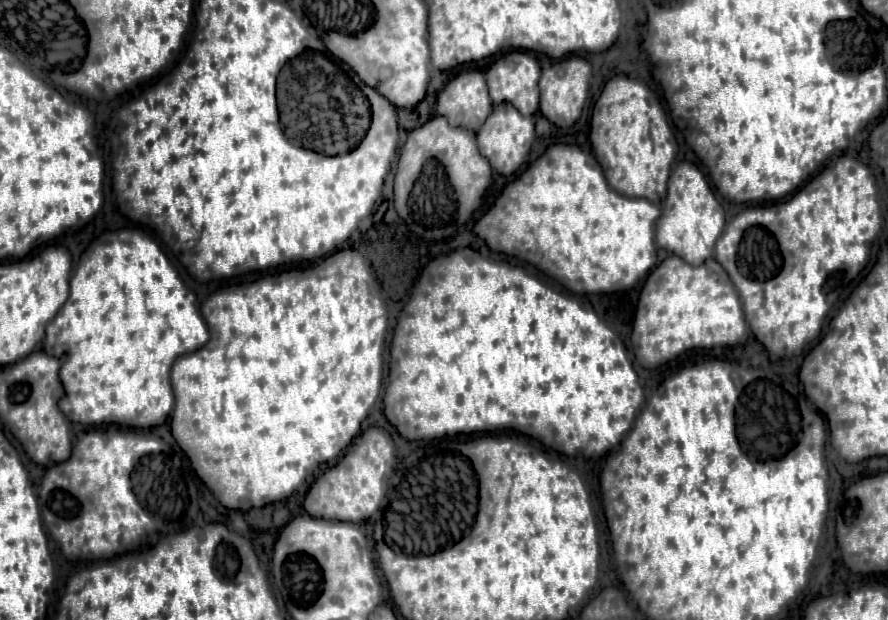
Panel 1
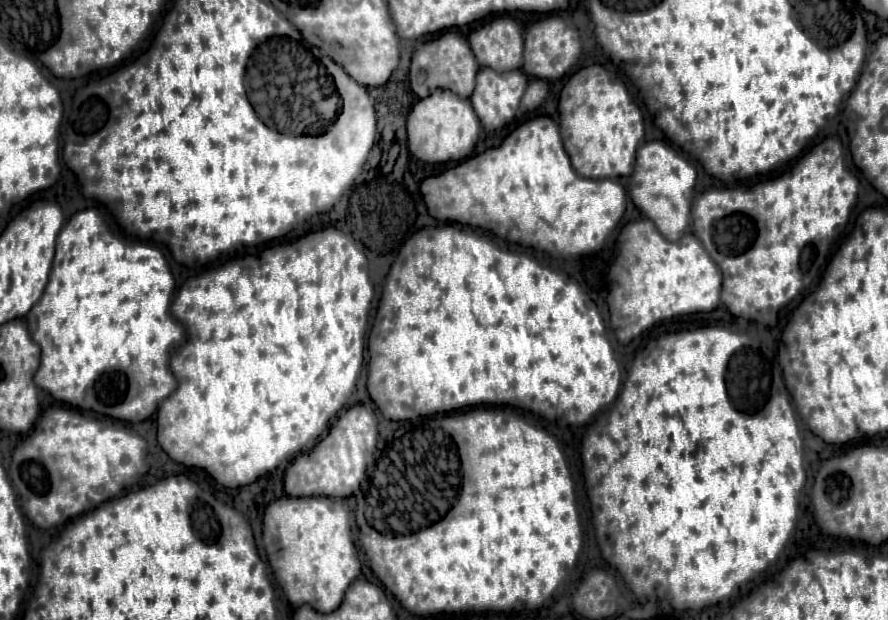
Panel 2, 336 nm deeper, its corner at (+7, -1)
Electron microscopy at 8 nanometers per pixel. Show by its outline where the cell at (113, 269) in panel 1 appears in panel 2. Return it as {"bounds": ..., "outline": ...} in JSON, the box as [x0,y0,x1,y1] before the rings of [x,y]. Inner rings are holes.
{"bounds":[26,209,184,423],"outline":[[[86,209],[86,211],[80,211],[80,213],[72,215],[70,221],[66,223],[66,227],[62,227],[62,231],[56,239],[56,257],[54,257],[54,263],[52,263],[48,285],[46,285],[40,300],[26,315],[31,337],[42,349],[42,359],[40,359],[40,367],[34,375],[34,383],[40,389],[46,389],[48,393],[52,393],[54,399],[64,401],[64,403],[68,403],[72,407],[78,407],[78,409],[84,409],[84,411],[94,411],[94,413],[102,413],[102,415],[122,419],[122,421],[132,421],[132,423],[148,419],[152,413],[157,411],[159,403],[176,389],[176,379],[174,379],[174,375],[168,367],[168,359],[170,359],[172,349],[176,349],[184,341],[184,331],[170,317],[172,291],[174,291],[174,279],[172,279],[172,273],[168,269],[168,263],[166,263],[164,255],[158,249],[154,249],[150,245],[142,245],[142,243],[132,245],[132,243],[126,243],[124,239],[116,237],[104,225],[104,221],[102,221],[102,217],[98,215],[96,209]]]}

